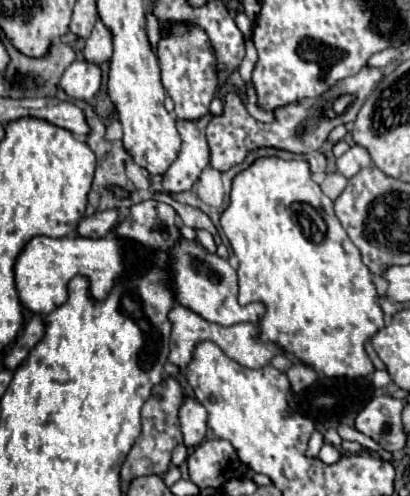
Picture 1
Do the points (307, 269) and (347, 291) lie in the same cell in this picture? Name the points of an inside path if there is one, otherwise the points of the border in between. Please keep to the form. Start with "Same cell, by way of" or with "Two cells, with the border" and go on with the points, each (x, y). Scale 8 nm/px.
Same cell, by way of (331, 303)

